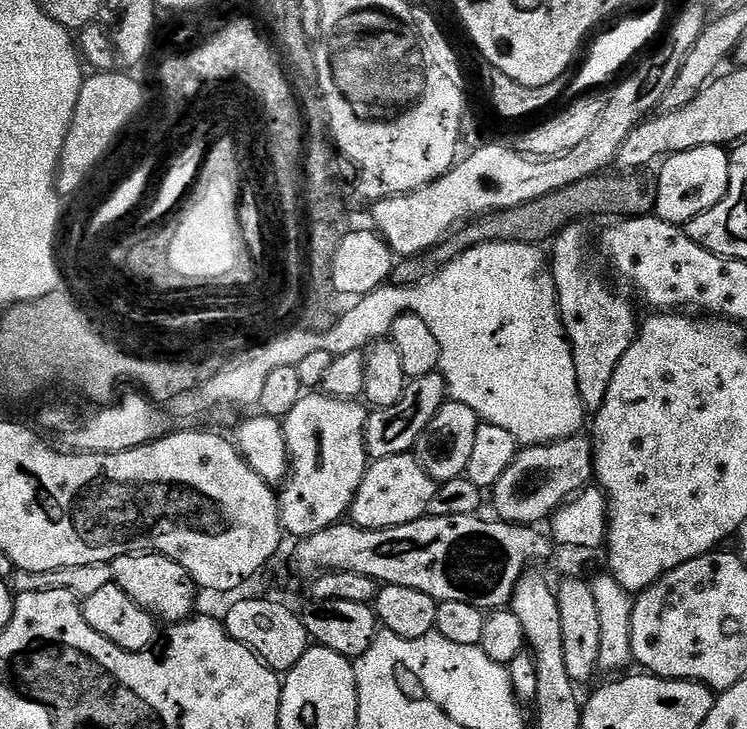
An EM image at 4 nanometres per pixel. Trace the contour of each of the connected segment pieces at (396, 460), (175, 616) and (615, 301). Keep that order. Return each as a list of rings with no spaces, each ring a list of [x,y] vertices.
[[[412,452],[372,460],[352,503],[351,523],[366,530],[386,530],[394,526],[406,526],[406,522],[425,519],[437,487],[438,481],[426,474],[426,470]]]
[[[131,552],[129,556],[119,556],[111,562],[112,583],[116,584],[138,606],[142,606],[151,616],[155,616],[157,621],[171,626],[187,620],[193,615],[192,607],[196,604],[198,589],[192,583],[190,574],[178,566],[170,558],[166,558],[157,552]]]
[[[580,222],[569,224],[555,237],[552,256],[550,252],[550,275],[556,285],[556,307],[564,323],[564,335],[572,347],[578,394],[585,413],[594,414],[606,402],[606,390],[610,388],[610,378],[614,378],[618,362],[622,362],[622,354],[636,340],[638,319],[631,302],[619,296],[592,265],[592,248],[584,227]]]

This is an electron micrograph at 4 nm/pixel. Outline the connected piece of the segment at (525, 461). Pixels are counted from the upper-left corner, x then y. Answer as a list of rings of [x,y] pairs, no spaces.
[[[581,434],[578,436],[571,436],[569,440],[560,440],[556,444],[534,444],[525,447],[523,450],[517,451],[514,462],[510,466],[510,470],[506,470],[506,474],[502,474],[502,478],[498,478],[495,488],[491,489],[490,492],[490,504],[496,507],[495,515],[499,519],[509,524],[523,524],[525,526],[536,526],[539,525],[539,520],[547,521],[551,517],[552,513],[557,512],[558,509],[566,503],[567,500],[571,500],[573,496],[578,492],[584,491],[585,488],[589,487],[594,480],[594,444],[587,435]]]

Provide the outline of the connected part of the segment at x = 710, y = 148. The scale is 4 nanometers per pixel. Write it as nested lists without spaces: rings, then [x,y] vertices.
[[[707,144],[701,148],[691,148],[676,152],[659,165],[660,176],[656,181],[655,215],[661,220],[687,226],[698,214],[709,212],[726,194],[730,182],[730,156],[723,147]]]

